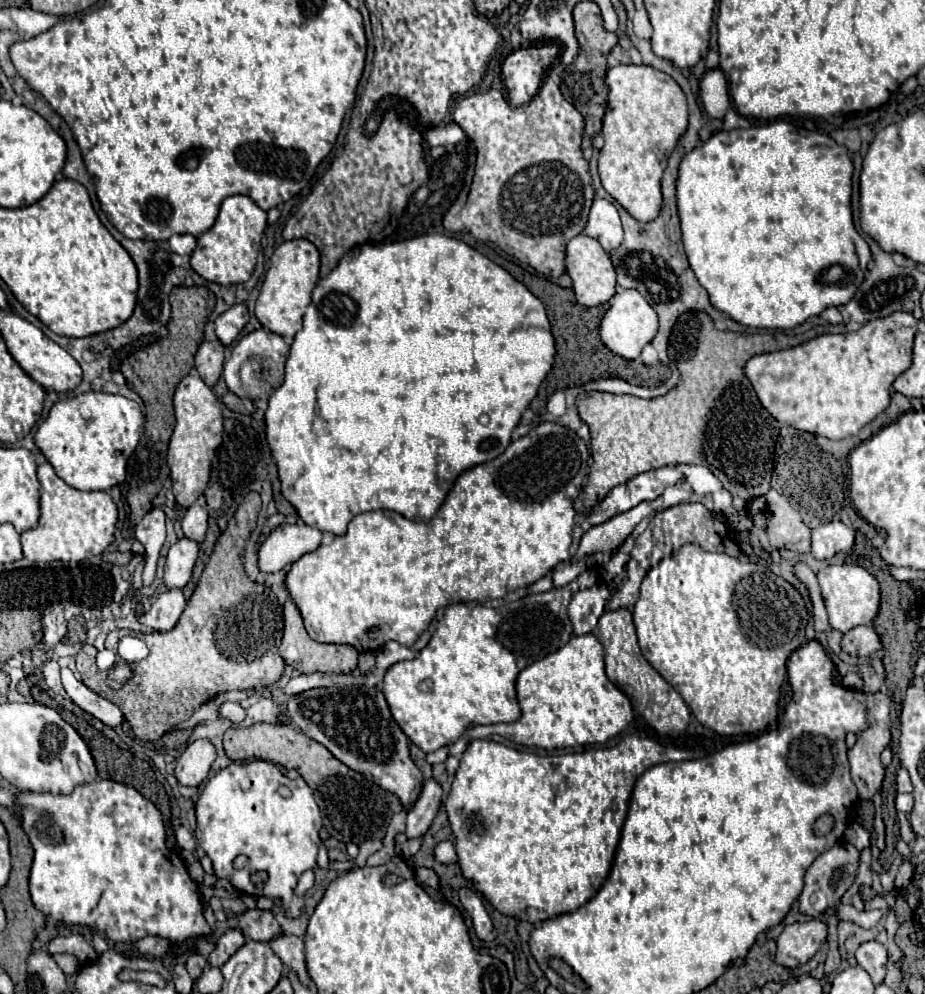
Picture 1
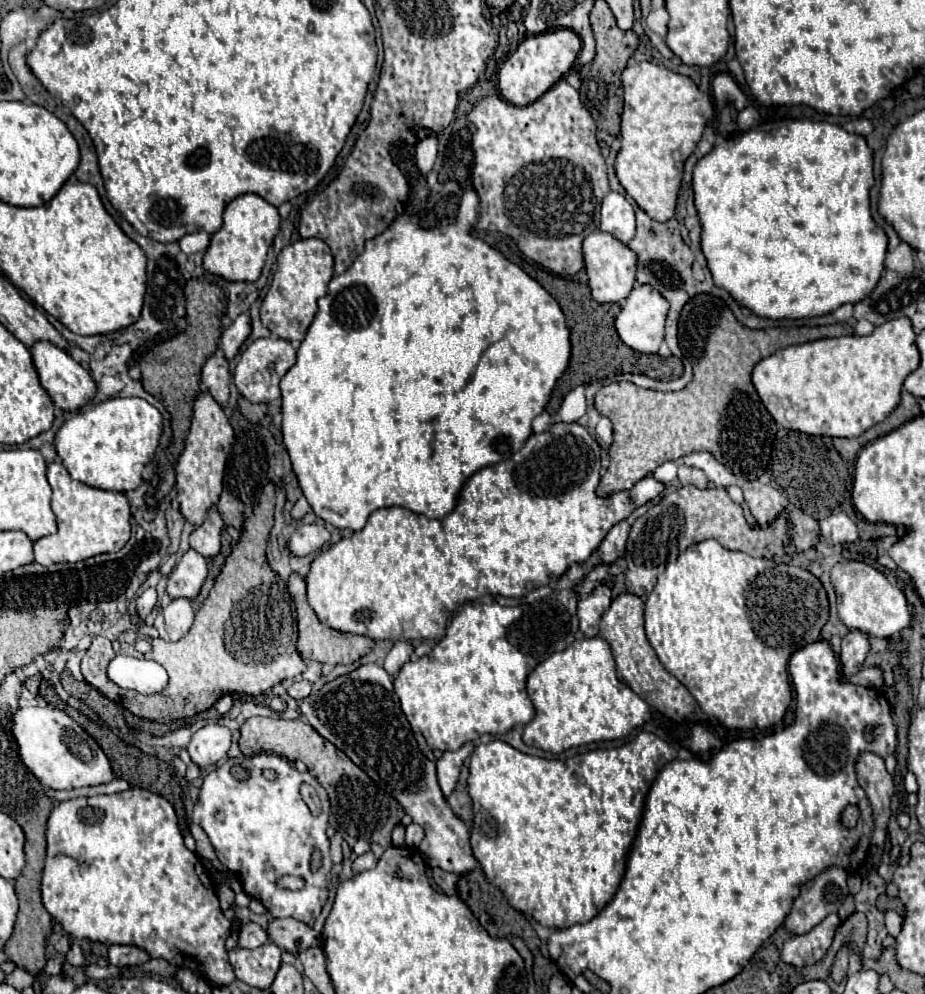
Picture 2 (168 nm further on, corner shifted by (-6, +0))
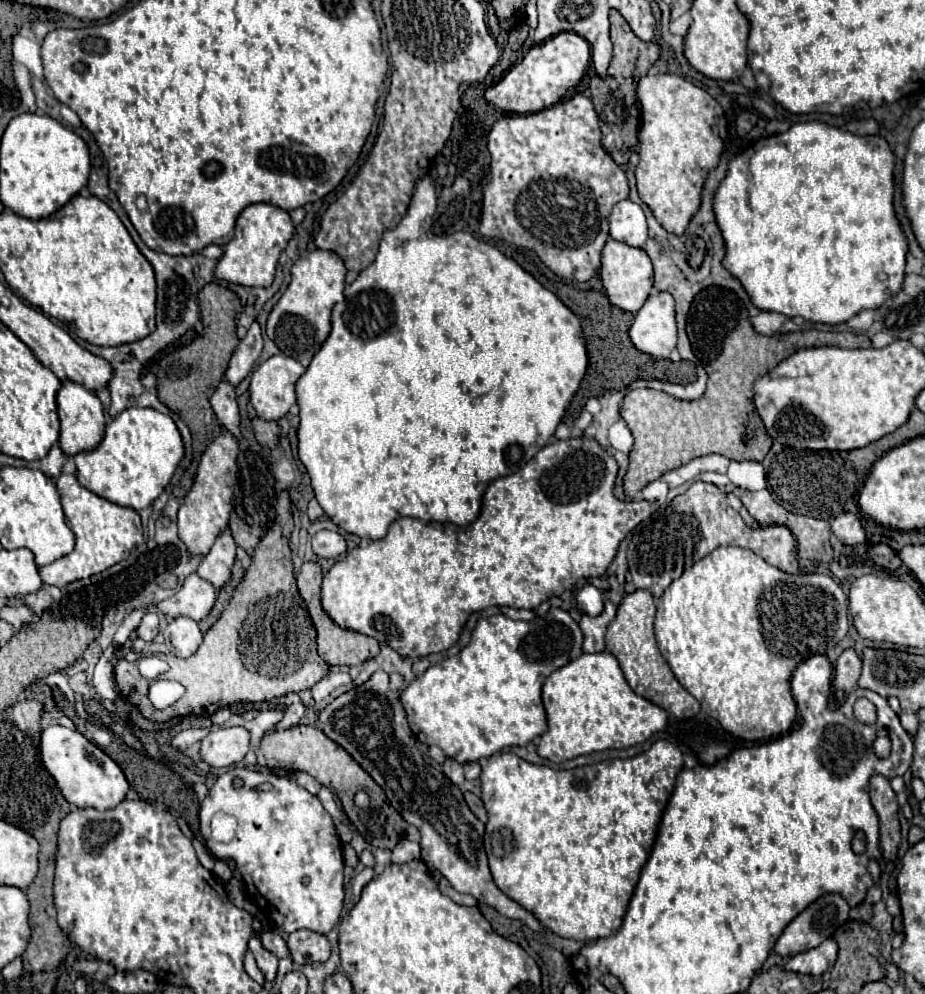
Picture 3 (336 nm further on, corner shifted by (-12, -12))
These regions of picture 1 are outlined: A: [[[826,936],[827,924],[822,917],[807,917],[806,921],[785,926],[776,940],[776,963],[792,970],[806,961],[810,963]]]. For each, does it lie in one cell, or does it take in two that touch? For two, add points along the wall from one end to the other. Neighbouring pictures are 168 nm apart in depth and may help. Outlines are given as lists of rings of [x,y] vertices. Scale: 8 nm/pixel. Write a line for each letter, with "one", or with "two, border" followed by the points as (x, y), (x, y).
A: one

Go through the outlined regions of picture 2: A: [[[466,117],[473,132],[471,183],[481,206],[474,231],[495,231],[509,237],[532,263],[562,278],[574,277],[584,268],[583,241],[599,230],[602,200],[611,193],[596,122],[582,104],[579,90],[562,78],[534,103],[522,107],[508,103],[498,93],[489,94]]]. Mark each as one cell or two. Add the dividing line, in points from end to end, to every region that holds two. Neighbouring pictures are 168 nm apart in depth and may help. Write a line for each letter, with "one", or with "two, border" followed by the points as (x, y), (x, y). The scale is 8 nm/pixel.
A: one

